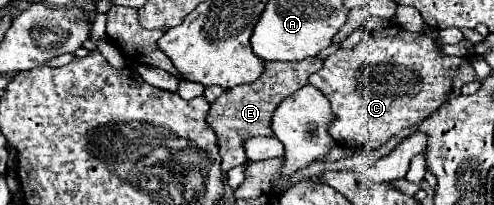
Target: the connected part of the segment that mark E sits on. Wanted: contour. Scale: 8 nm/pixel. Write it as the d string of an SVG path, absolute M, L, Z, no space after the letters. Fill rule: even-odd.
M310 57L294 63L266 63L264 73L254 81L246 85L236 85L232 89L226 89L214 103L208 115L208 123L214 127L218 141L220 141L220 155L222 155L222 169L228 171L236 165L246 163L246 151L244 143L250 137L270 137L272 135L272 113L284 101L288 95L292 95L296 89L308 85L308 77L322 67L322 59Z

